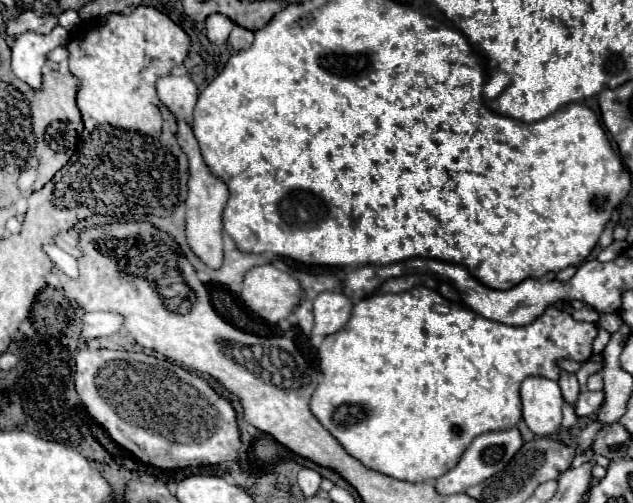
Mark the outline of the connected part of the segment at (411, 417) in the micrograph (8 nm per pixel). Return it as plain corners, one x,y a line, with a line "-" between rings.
417,286
411,292
401,292
401,294
371,294
353,306
351,318
345,324
345,328
341,328
339,332
335,332
331,336
325,336
321,346
317,348
319,370
321,370
323,380
315,388
309,406
311,406
313,416
363,466
367,466
375,472
381,472
385,476
391,476
397,480
407,480
407,482
437,480
437,476
443,476
445,472
449,472
449,468
453,468
453,464
457,464
457,460
461,458
461,452
465,452
465,448
473,442
473,438
477,438
479,434
491,432
491,430
507,430
507,428
517,426
517,422
521,420
519,386
527,376
541,374
545,378
559,380
561,370
555,360
559,360
559,358
569,358
569,360
577,360
577,362
589,360
593,354
591,346
593,346
595,338
597,338
597,328
591,322
577,322
577,320
573,320
573,316
569,312
555,308
555,306
549,306
539,318
535,318
531,324
527,324
527,328
511,328
507,324
487,320
487,318
479,316
477,312
473,312
471,308
461,308
459,304
445,300
439,292
429,290
425,286

